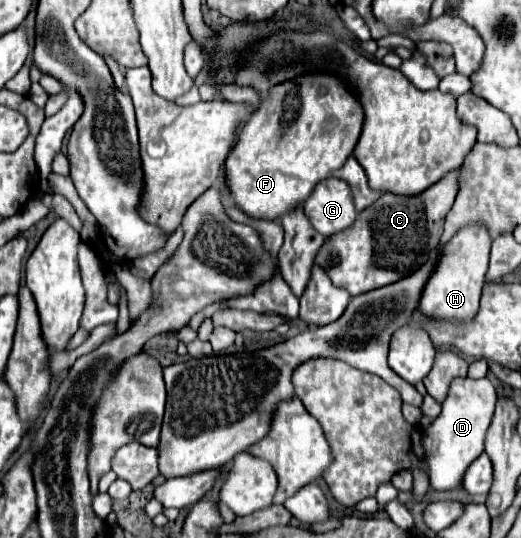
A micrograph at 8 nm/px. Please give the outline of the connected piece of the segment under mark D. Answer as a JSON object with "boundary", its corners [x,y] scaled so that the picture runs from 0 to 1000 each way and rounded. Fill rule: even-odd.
{"boundary":[[[875,703],[848,751],[848,770],[810,807],[825,907],[837,914],[875,911],[894,870],[929,840],[929,814],[952,758],[952,725],[937,703]]]}

